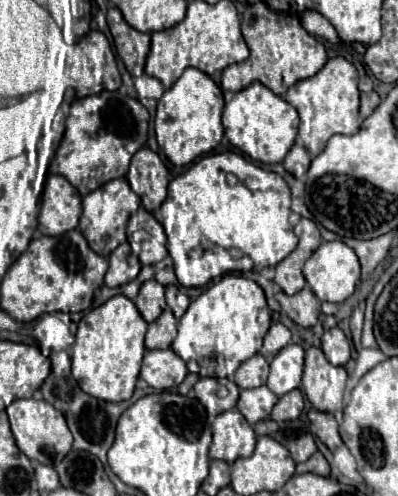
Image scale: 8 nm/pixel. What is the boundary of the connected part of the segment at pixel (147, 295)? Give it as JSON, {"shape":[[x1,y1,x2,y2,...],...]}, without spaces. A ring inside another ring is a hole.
{"shape":[[156,280,144,282,138,296,134,298,134,304,136,304,136,308,140,310,140,314,146,322,154,322,166,308,164,286,158,284]]}

